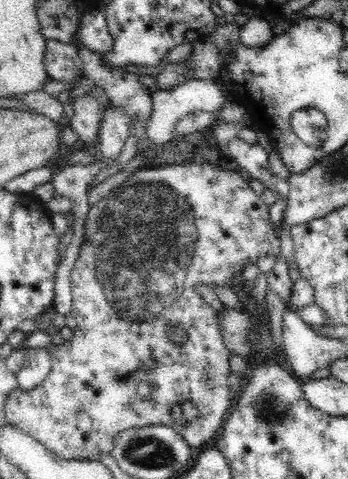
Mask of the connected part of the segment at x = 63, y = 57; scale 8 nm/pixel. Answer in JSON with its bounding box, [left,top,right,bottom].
[43,40,84,84]

